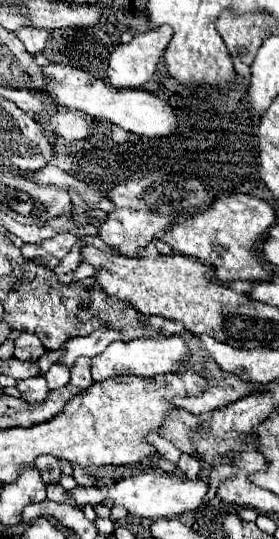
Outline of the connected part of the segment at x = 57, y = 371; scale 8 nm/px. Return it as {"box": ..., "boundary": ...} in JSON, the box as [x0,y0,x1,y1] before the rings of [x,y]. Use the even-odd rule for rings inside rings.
{"box":[45,363,69,389],"boundary":[[[53,363],[51,369],[45,373],[45,379],[47,379],[49,389],[61,389],[69,385],[69,369],[61,363]]]}

